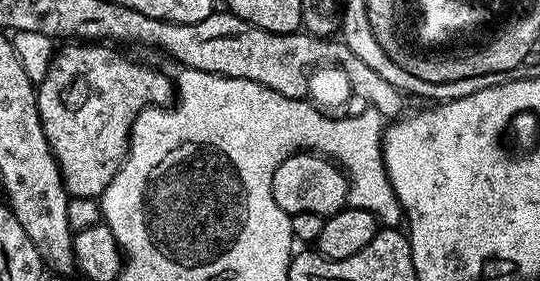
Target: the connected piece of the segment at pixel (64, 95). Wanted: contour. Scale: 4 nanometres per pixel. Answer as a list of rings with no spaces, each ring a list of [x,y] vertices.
[[[68,45],[53,54],[52,64],[46,77],[39,80],[36,104],[46,133],[46,141],[60,166],[60,176],[64,179],[64,188],[73,200],[99,200],[110,181],[124,164],[128,156],[128,141],[132,137],[132,126],[142,112],[149,107],[168,107],[174,99],[174,83],[160,71],[152,67],[143,67],[108,45]]]

